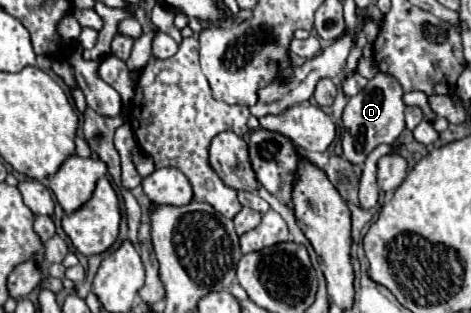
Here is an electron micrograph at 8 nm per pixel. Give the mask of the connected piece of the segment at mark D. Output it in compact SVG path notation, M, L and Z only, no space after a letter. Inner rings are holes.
M377 73L361 93L355 97L349 97L345 111L343 111L343 125L345 125L345 135L343 135L343 155L357 165L363 165L367 155L377 147L377 145L391 145L401 131L405 129L403 113L405 113L405 103L401 101L403 89L399 81L391 75Z

